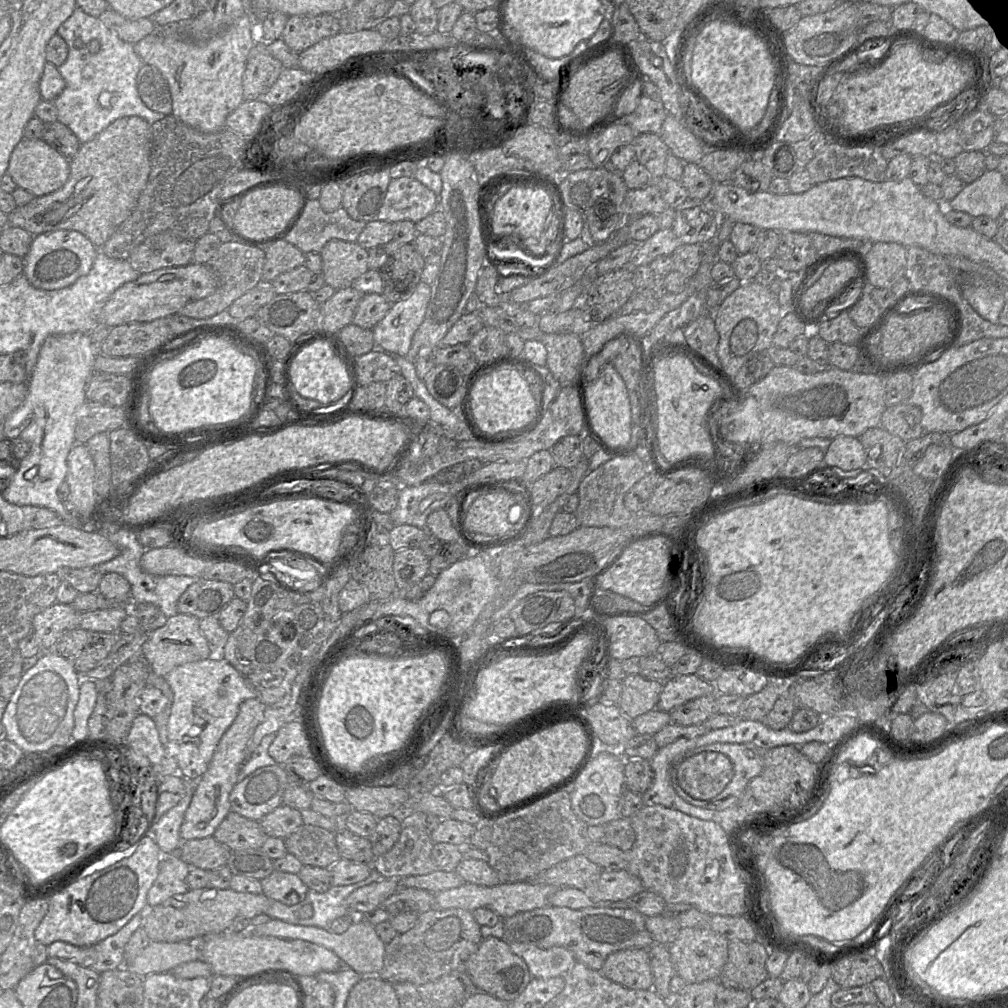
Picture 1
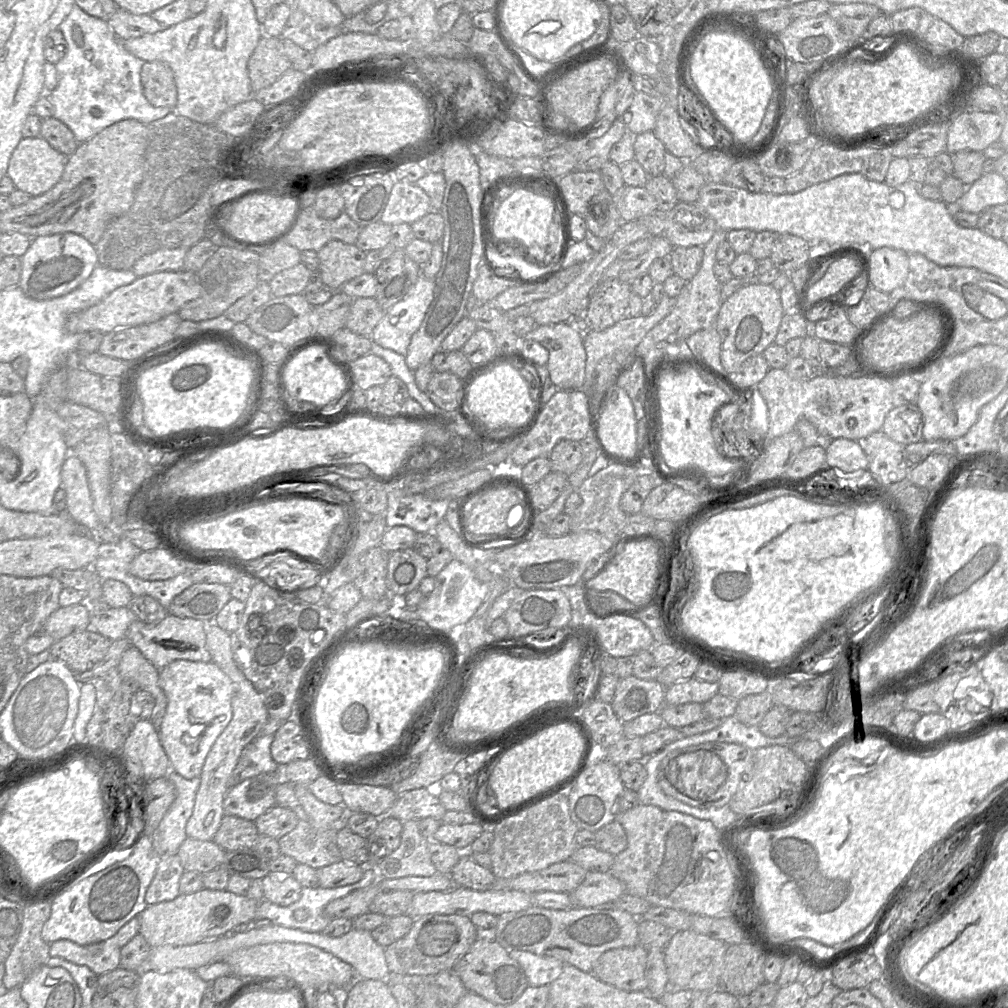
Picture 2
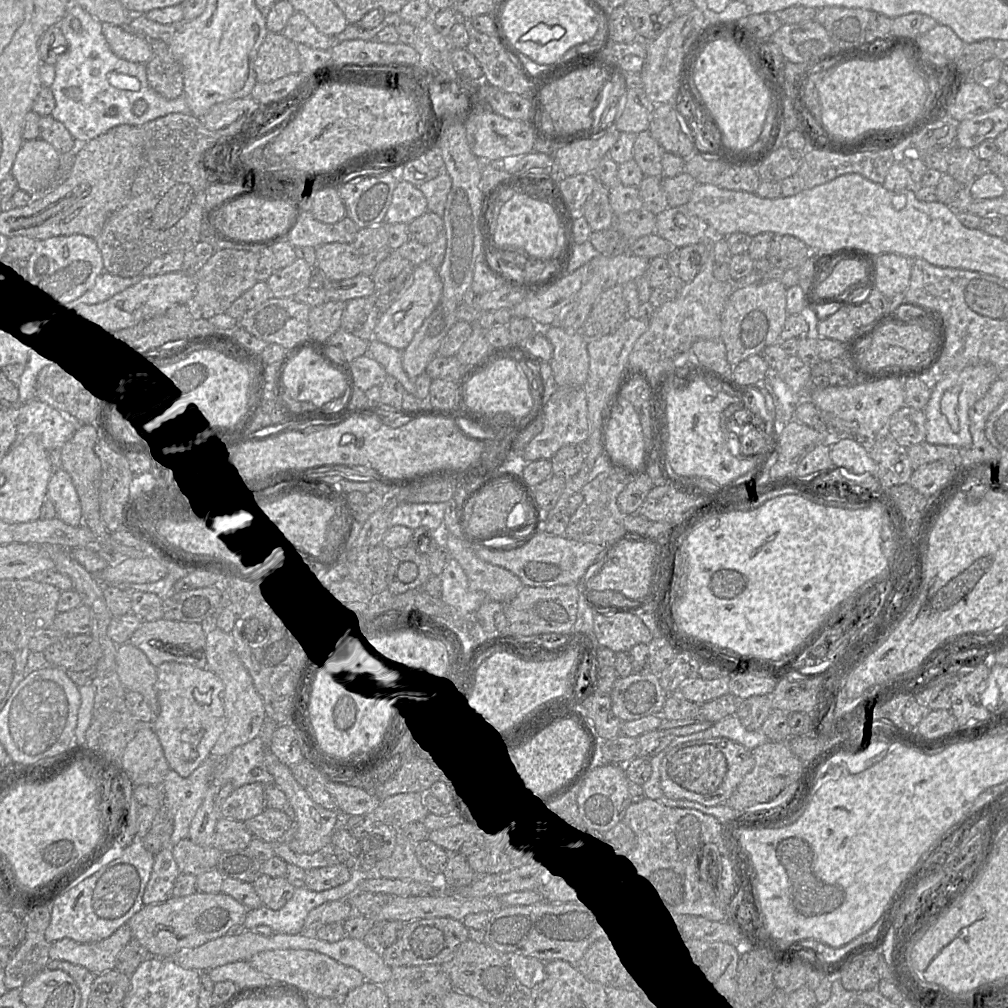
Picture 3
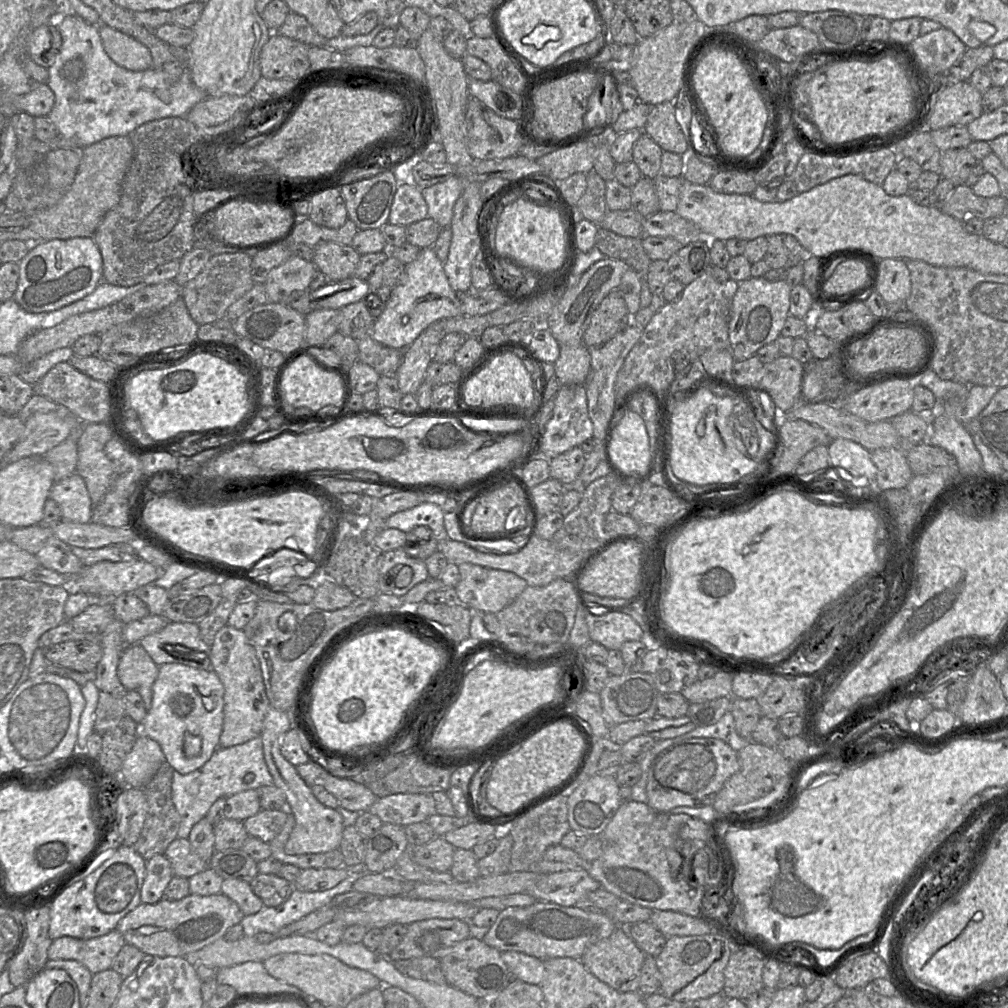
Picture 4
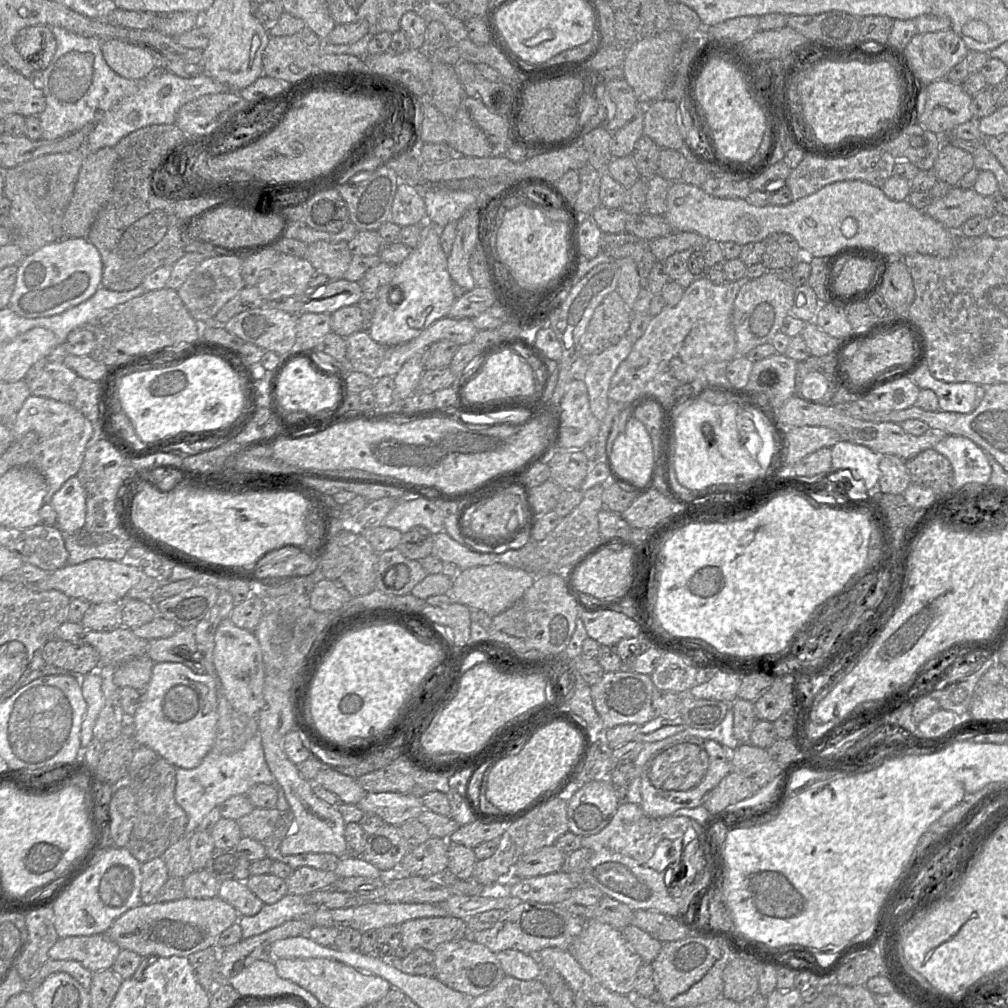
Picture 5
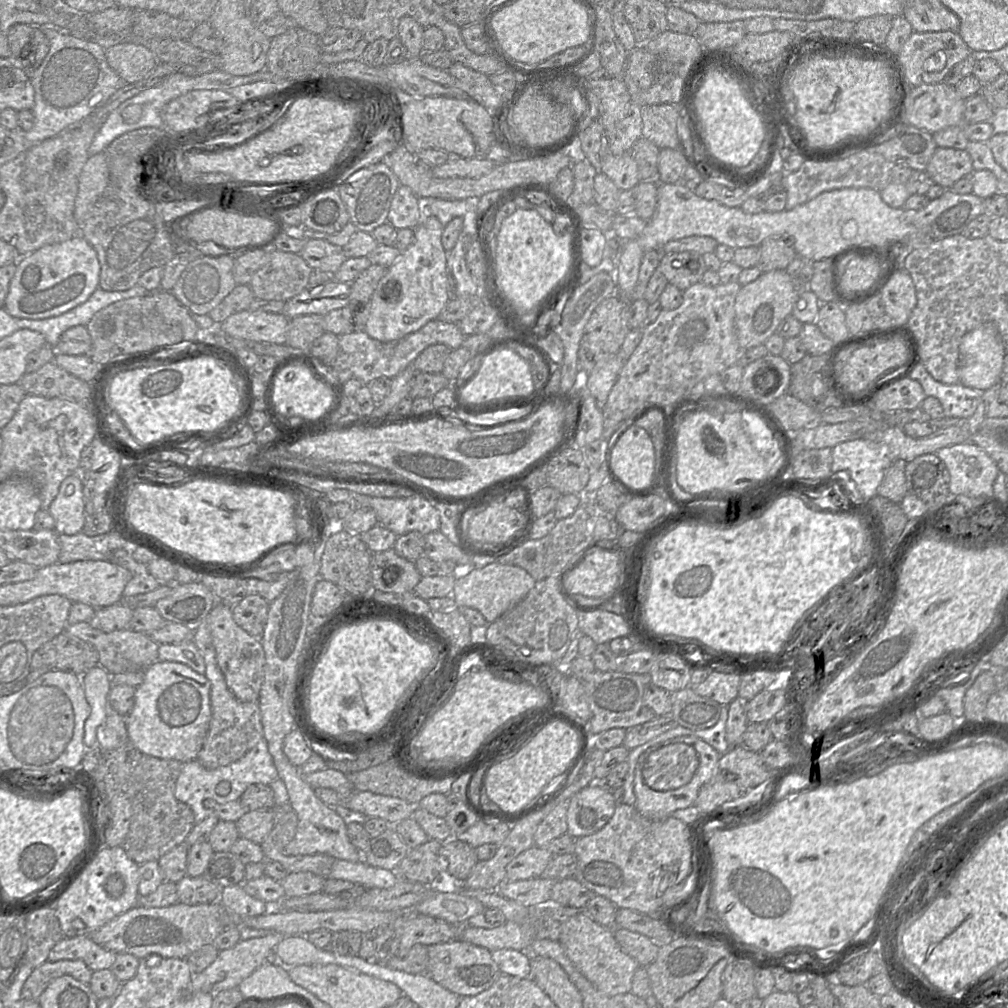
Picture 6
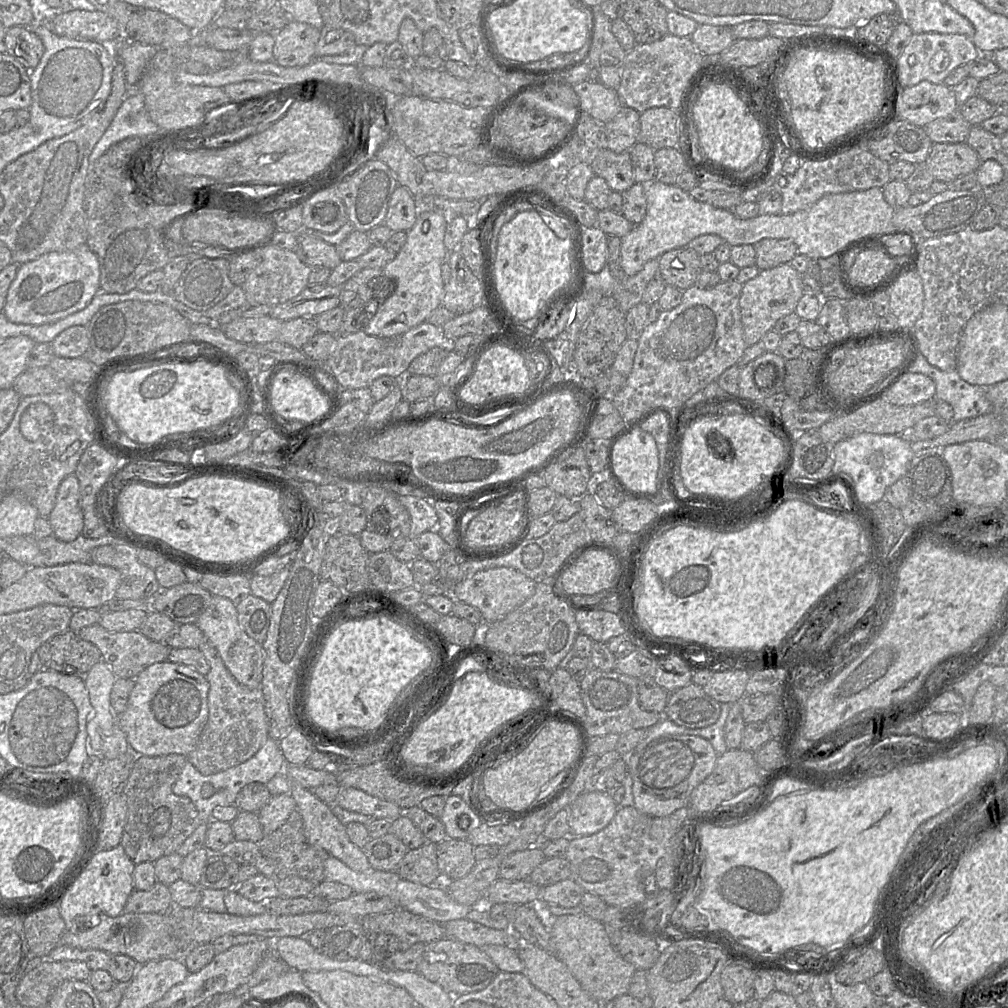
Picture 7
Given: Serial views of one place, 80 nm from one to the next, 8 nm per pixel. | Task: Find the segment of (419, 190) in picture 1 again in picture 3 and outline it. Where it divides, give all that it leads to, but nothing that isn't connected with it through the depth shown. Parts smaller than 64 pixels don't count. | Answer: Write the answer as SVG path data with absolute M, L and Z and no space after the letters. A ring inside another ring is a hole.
M399 179L382 225L409 224L427 211L427 200L420 189Z

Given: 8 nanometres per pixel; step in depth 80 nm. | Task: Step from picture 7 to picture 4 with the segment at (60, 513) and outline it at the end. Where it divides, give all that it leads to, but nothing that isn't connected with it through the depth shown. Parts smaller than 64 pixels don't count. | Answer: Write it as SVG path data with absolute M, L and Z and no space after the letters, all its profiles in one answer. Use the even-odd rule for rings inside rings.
M76 472L53 484L50 491L61 510L61 520L87 523L92 520L93 503L83 478Z

